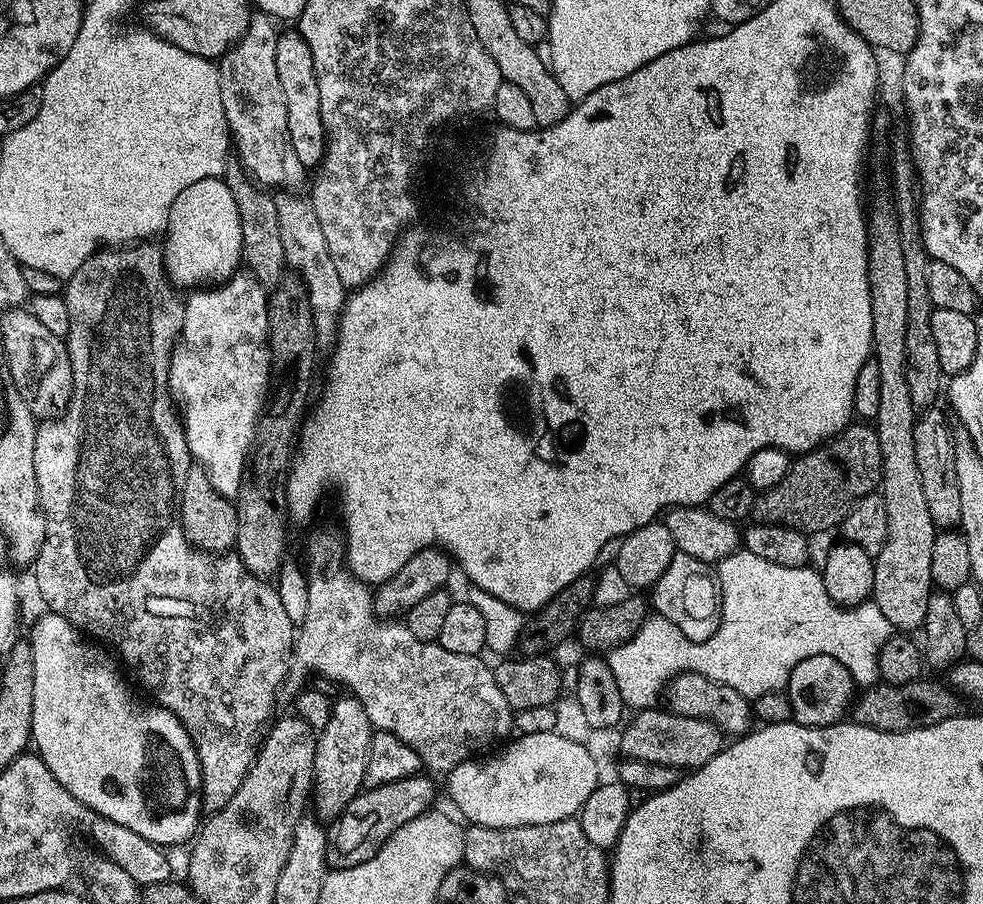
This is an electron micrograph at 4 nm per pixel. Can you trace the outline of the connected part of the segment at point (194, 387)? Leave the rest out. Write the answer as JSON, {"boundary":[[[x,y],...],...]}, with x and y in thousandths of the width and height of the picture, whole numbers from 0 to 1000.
{"boundary":[[[251,299],[237,300],[231,310],[219,316],[204,317],[192,327],[195,329],[187,332],[187,364],[175,388],[171,427],[178,446],[187,447],[185,468],[192,504],[207,519],[218,542],[229,551],[236,551],[243,545],[244,537],[250,530],[250,514],[262,482],[262,470],[279,416],[279,385],[275,376],[273,381],[275,330]]]}

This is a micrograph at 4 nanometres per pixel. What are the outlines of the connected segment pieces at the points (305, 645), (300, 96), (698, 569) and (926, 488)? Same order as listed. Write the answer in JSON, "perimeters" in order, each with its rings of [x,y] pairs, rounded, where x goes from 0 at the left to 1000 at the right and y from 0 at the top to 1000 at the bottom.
{"perimeters":[[[[326,584],[321,588],[321,594],[313,602],[313,624],[311,623],[311,649],[313,653],[313,669],[309,671],[309,684],[304,687],[303,698],[299,704],[299,735],[306,739],[309,743],[322,743],[326,748],[335,748],[338,752],[347,752],[351,757],[353,764],[357,769],[364,772],[364,777],[368,777],[368,781],[372,785],[372,794],[376,794],[379,806],[388,810],[396,810],[405,816],[409,816],[409,821],[413,821],[425,834],[428,846],[436,855],[449,854],[455,856],[460,853],[462,847],[466,847],[471,841],[481,840],[491,830],[495,823],[501,823],[504,819],[509,819],[518,809],[523,805],[523,784],[515,777],[515,768],[511,768],[511,762],[507,760],[505,753],[505,744],[502,736],[495,735],[492,728],[488,726],[479,726],[478,723],[461,723],[459,719],[454,719],[446,710],[434,712],[425,706],[421,706],[421,701],[417,701],[414,689],[400,688],[395,684],[388,684],[383,679],[383,673],[378,668],[378,655],[375,647],[369,642],[365,642],[359,633],[354,628],[352,618],[352,603],[349,592],[345,587],[342,588],[338,584]]],[[[297,33],[297,35],[286,34],[281,41],[283,46],[283,55],[279,60],[281,72],[283,76],[283,91],[287,95],[287,104],[291,107],[291,139],[295,143],[295,162],[299,162],[299,171],[302,173],[303,179],[307,179],[307,184],[311,188],[320,187],[328,178],[330,178],[330,167],[332,166],[332,144],[328,139],[328,108],[323,104],[323,86],[319,82],[319,66],[315,64],[315,53],[311,51],[311,46],[305,40],[304,34]]],[[[688,611],[673,639],[663,647],[661,668],[666,680],[674,681],[681,690],[690,692],[700,708],[721,708],[732,691],[732,648],[725,625],[702,617],[702,613],[697,611]]],[[[955,450],[941,451],[933,459],[930,471],[930,503],[934,507],[934,520],[938,529],[938,542],[942,545],[942,560],[946,560],[946,573],[950,573],[953,585],[968,586],[979,573],[979,560],[975,548],[975,524],[970,524],[970,473],[955,456]]]]}

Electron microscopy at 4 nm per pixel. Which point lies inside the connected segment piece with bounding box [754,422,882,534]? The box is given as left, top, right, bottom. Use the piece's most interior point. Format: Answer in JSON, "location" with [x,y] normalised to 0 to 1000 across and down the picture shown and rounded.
{"location":[833,542]}

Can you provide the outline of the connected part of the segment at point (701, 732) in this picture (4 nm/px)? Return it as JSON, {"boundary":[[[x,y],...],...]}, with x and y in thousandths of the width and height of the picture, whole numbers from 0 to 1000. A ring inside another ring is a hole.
{"boundary":[[[671,781],[656,783],[644,792],[647,793],[634,802],[635,811],[631,814],[631,827],[640,841],[681,845],[693,852],[707,852],[722,843],[722,838],[733,835],[739,823],[738,811],[714,794],[698,794]]]}

